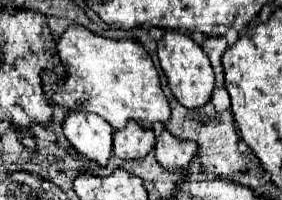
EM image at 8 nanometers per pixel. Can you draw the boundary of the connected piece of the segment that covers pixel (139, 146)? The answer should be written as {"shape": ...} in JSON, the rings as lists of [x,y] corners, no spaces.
{"shape":[[[130,120],[126,128],[114,132],[114,154],[120,158],[142,158],[154,148],[154,130]]]}

